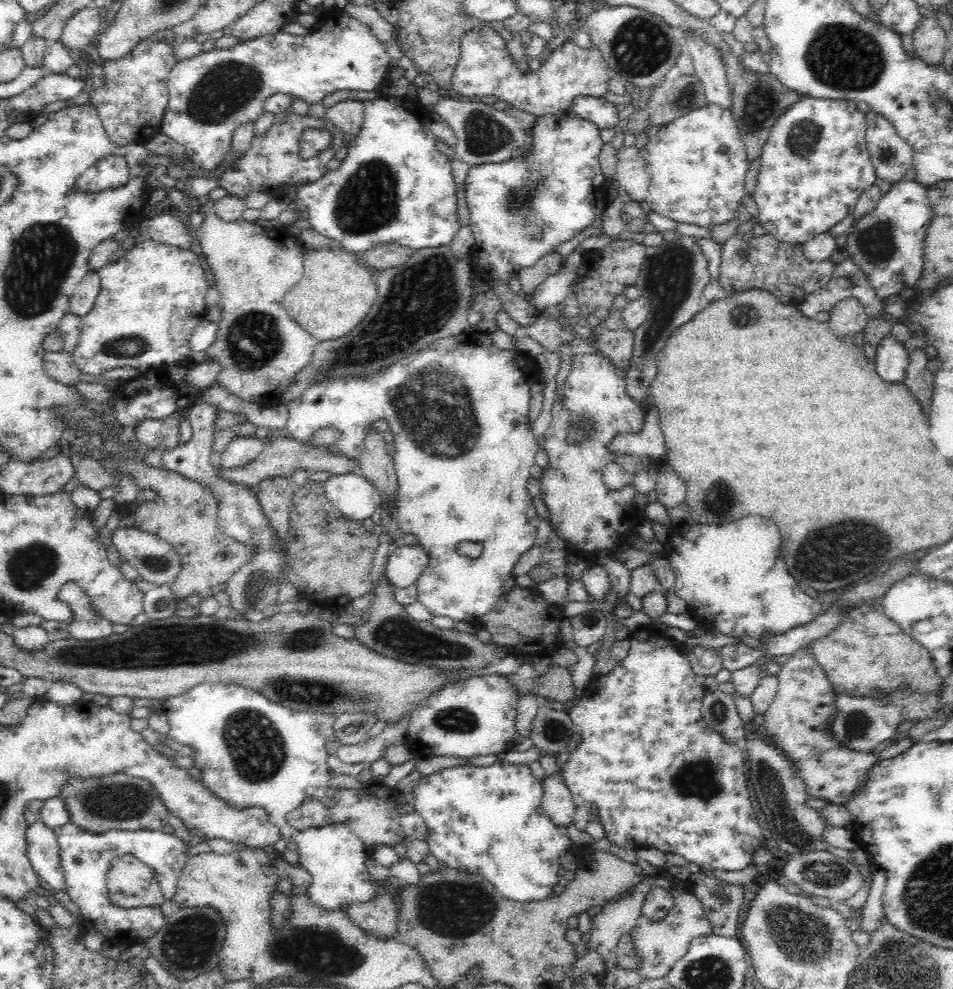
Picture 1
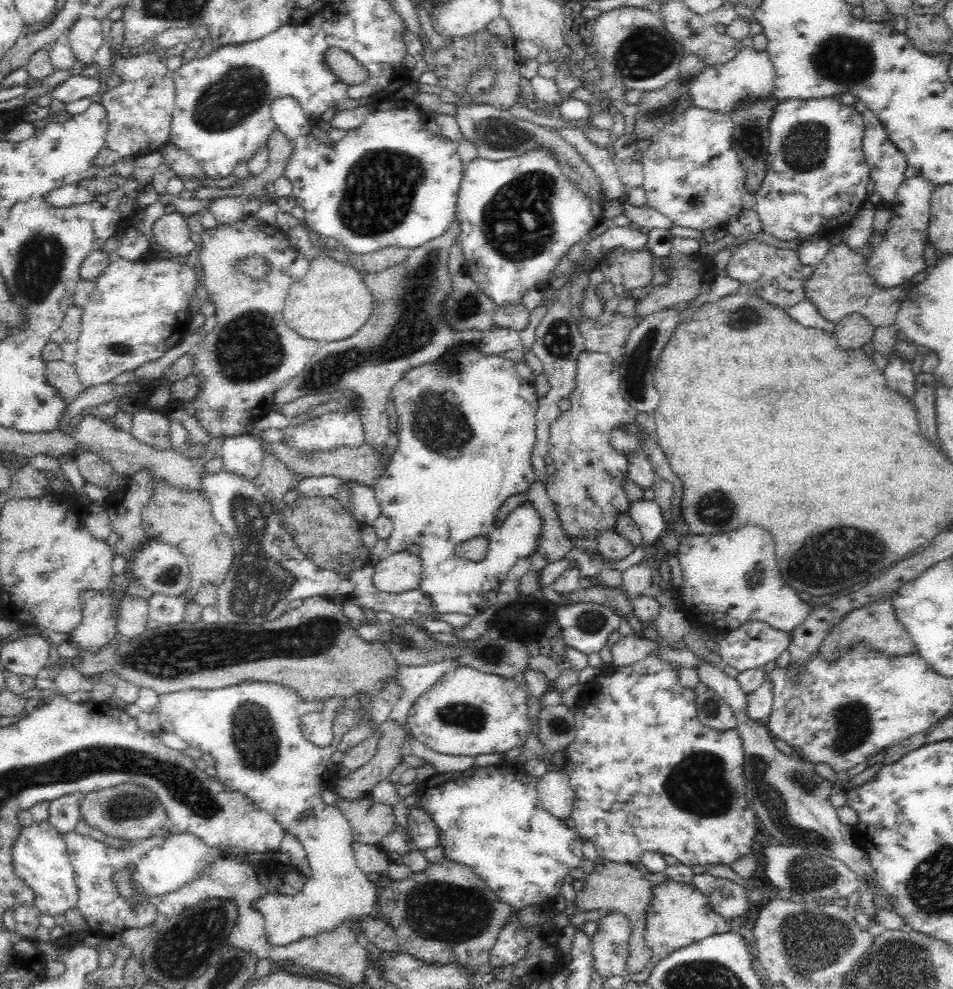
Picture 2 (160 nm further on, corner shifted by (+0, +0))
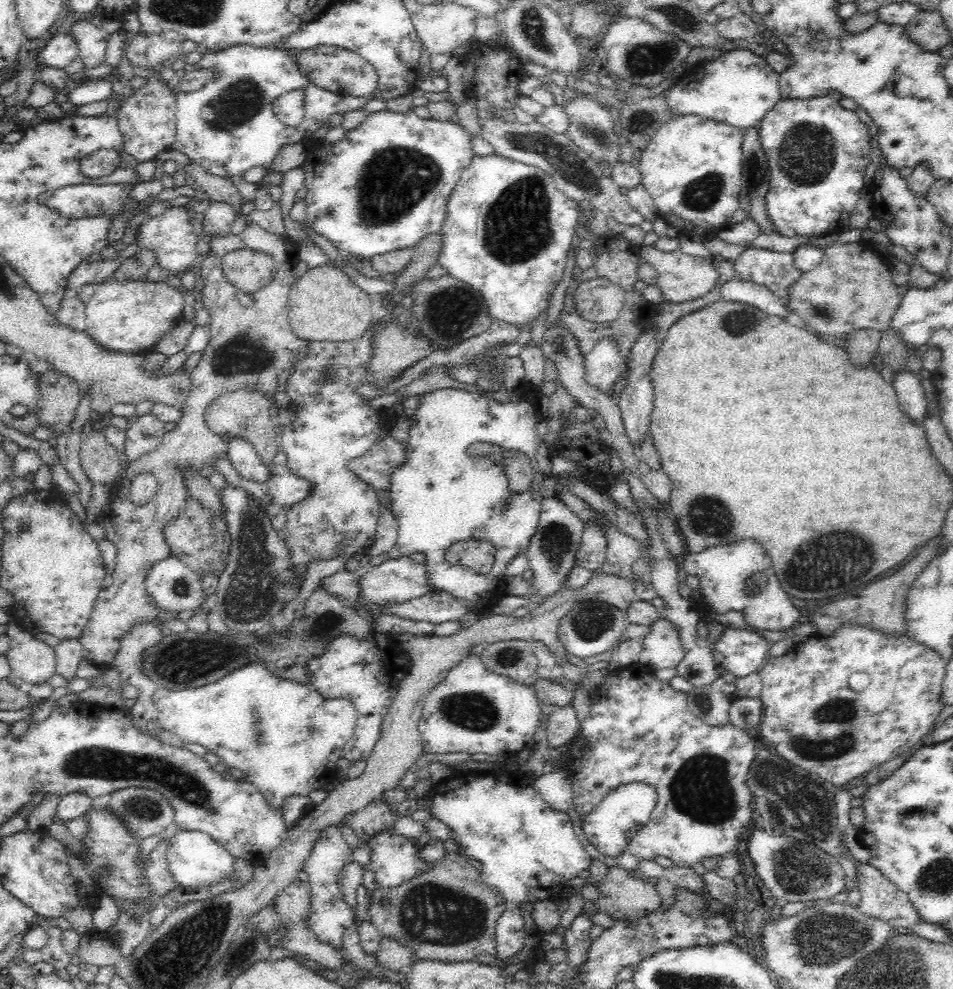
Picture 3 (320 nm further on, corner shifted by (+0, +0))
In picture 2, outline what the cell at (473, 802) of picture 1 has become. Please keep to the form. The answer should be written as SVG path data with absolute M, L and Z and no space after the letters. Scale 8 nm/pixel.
M511 763L501 764L501 765L487 765L484 767L470 767L462 772L453 772L453 773L440 773L435 774L429 780L426 780L421 785L421 789L417 791L418 800L420 802L420 809L423 809L432 820L438 825L439 830L439 845L444 849L444 856L458 864L465 864L469 866L474 872L475 875L480 877L494 894L500 899L500 901L510 905L512 907L512 918L502 926L502 932L498 934L498 940L496 940L496 946L492 948L492 966L494 967L503 967L506 965L514 965L519 960L522 960L527 955L528 948L528 937L527 930L524 930L524 925L519 918L520 911L526 909L530 905L540 905L547 902L547 899L550 899L551 896L556 896L560 894L560 889L565 883L564 878L570 874L570 870L573 868L580 868L582 860L585 859L582 854L582 840L581 836L578 836L578 833L575 829L568 827L563 820L560 820L554 816L551 816L545 808L542 806L542 803L537 797L537 784L539 778L530 775L523 765L512 765Z

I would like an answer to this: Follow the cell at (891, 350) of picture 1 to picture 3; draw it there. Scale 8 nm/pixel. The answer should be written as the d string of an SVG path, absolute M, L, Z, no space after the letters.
M904 369L896 372L896 378L892 384L898 394L902 412L918 425L923 424L929 407L924 388L920 384L922 384L920 377Z

